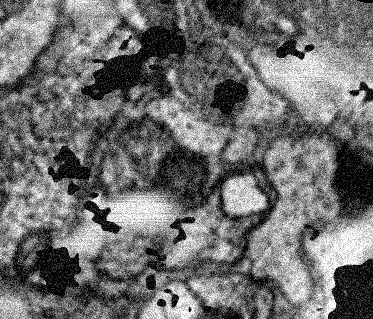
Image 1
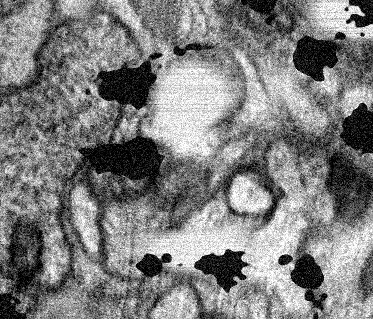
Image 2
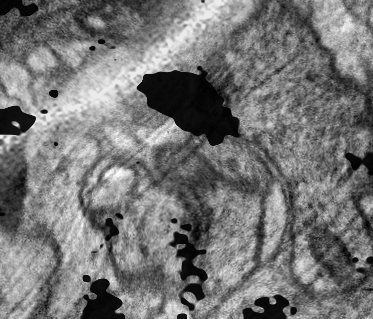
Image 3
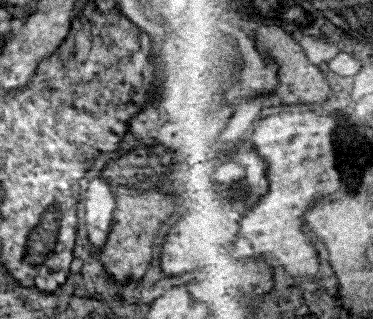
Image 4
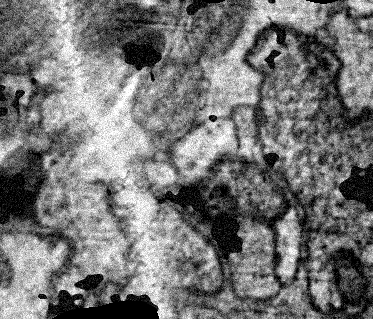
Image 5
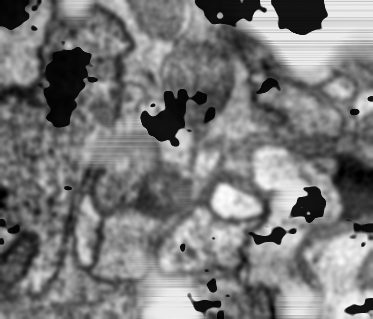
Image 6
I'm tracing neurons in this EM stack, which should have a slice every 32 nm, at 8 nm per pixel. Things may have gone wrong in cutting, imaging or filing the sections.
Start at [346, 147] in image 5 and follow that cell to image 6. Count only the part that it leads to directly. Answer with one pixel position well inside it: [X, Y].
[38, 146]

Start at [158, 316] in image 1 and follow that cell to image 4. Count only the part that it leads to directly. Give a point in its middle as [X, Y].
[172, 317]

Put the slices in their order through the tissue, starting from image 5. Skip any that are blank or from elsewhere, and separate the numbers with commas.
5, 6, 2, 1, 3, 4

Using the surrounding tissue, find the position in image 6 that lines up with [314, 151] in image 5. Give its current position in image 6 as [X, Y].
[65, 131]

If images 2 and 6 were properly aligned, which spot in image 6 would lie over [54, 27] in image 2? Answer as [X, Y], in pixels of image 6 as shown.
[57, 24]

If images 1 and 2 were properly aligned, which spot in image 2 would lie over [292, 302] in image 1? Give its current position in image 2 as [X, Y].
[291, 308]

